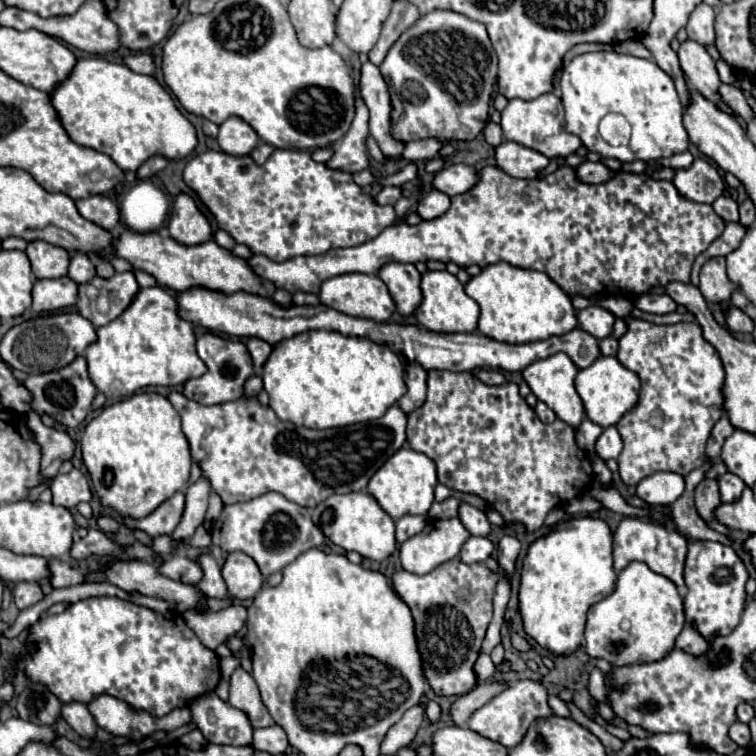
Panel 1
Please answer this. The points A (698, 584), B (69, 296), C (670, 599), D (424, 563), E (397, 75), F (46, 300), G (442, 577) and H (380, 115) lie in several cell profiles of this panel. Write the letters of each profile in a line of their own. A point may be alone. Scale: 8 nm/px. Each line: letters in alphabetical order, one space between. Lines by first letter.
A
B F
C
D
E
G
H

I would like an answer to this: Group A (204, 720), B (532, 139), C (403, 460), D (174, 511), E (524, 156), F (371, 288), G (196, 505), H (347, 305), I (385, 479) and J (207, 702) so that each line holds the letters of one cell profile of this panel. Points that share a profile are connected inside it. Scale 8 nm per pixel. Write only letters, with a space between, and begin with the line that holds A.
A J
B
C I
D
E
F H
G

